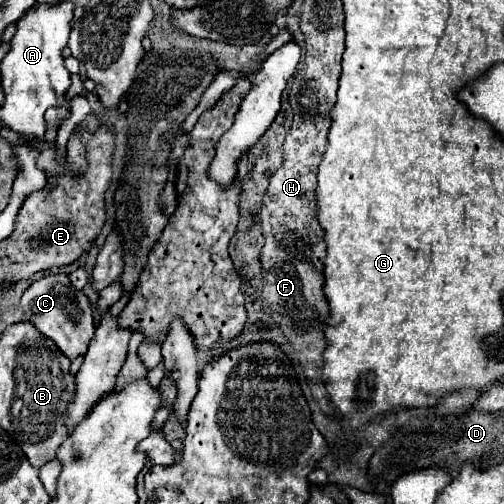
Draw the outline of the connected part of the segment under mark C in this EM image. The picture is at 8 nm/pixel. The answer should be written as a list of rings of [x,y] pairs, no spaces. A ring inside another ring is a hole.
[[[49,273],[35,281],[21,297],[21,309],[25,321],[29,321],[37,331],[55,341],[55,345],[69,357],[75,359],[87,351],[87,345],[95,333],[95,321],[91,313],[91,301],[81,291],[75,289],[67,273]]]

